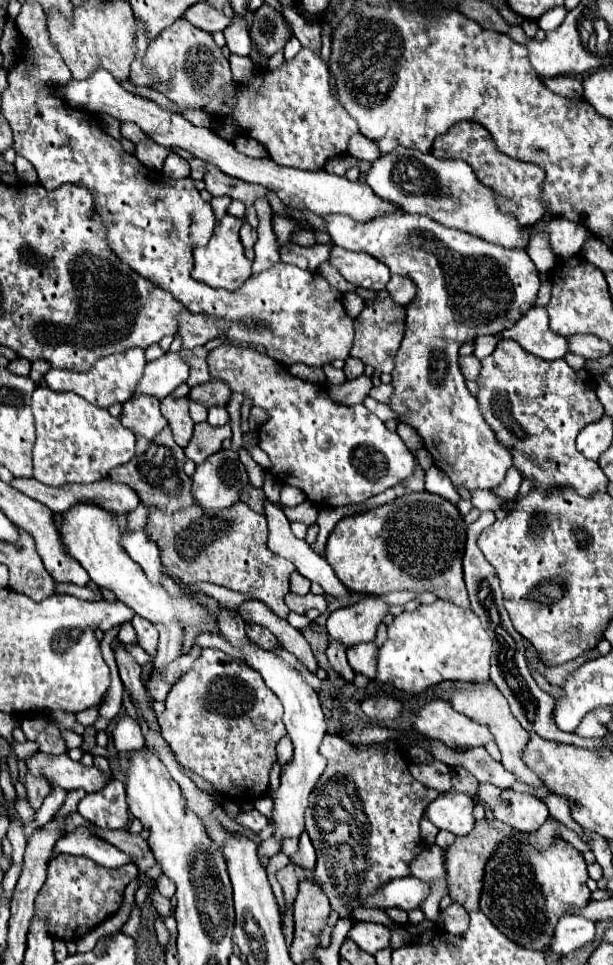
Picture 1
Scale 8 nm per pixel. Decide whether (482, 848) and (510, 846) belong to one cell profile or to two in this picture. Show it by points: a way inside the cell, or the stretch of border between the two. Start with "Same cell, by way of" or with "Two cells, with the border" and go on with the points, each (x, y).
Two cells, with the border (479, 909), (486, 864), (496, 846), (514, 830)

